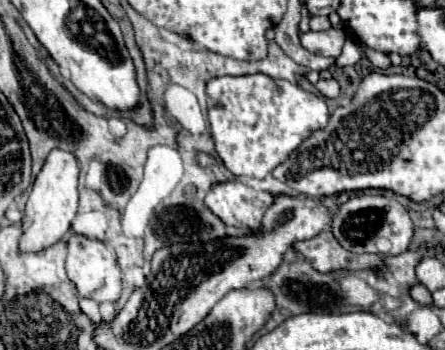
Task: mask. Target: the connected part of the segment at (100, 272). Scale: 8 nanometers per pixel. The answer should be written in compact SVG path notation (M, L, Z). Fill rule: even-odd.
M71 235L67 241L67 275L75 283L81 297L89 297L101 303L117 301L121 295L121 269L117 265L113 249L85 235Z

